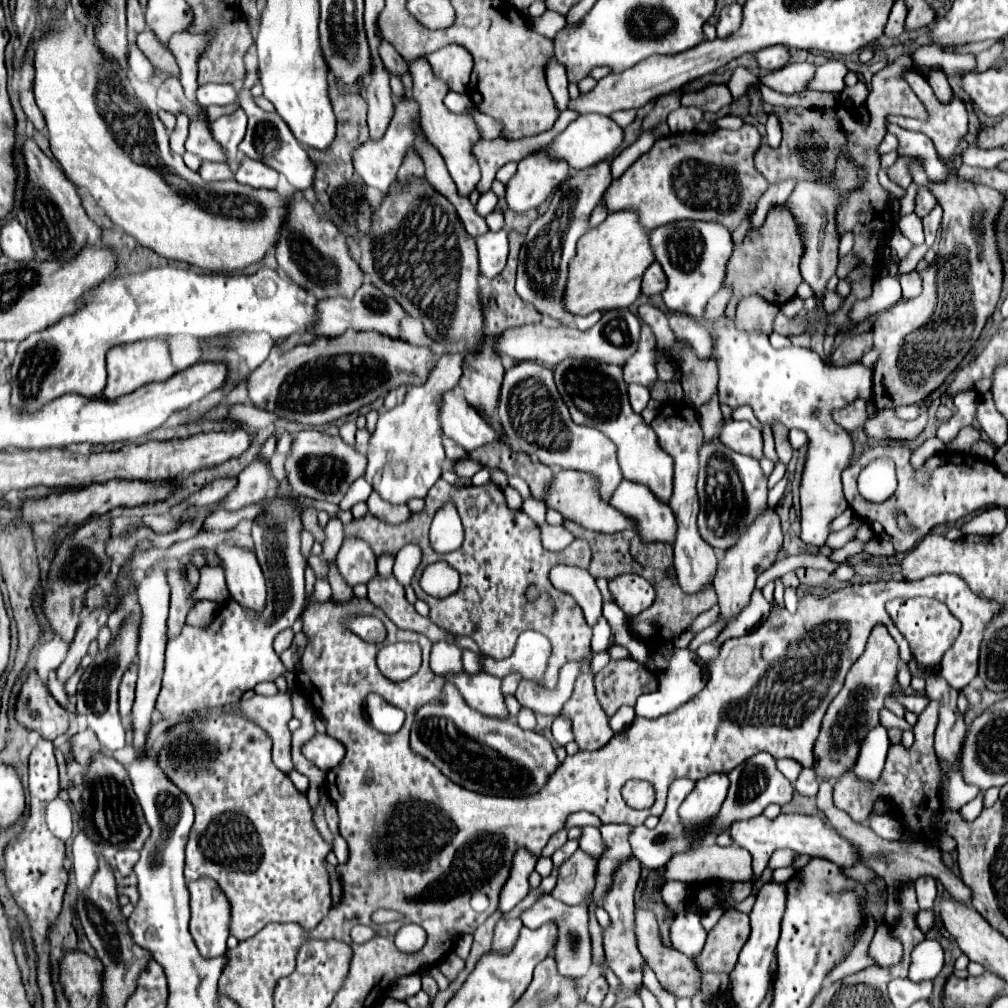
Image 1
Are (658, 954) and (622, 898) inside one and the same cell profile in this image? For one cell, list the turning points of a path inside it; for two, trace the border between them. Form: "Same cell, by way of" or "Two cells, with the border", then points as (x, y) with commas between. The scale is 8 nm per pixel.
Two cells, with the border (636, 910), (636, 920), (634, 920), (633, 931), (636, 937), (638, 950), (640, 951), (640, 954), (644, 957), (645, 963)

